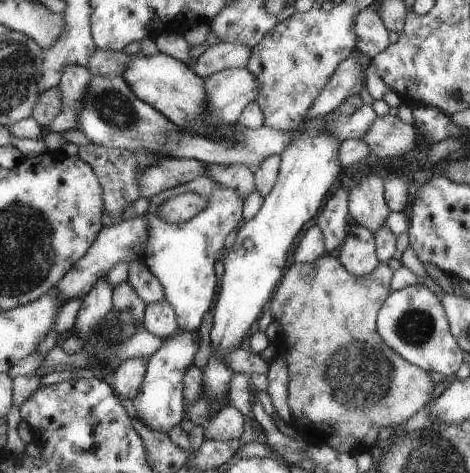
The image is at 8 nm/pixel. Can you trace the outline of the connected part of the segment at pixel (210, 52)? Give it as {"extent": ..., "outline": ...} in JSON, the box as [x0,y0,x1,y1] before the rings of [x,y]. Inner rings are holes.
{"extent":[190,41,250,79],"outline":[[[219,41],[206,48],[190,67],[198,77],[204,79],[228,68],[247,66],[250,54],[250,48],[245,45]]]}

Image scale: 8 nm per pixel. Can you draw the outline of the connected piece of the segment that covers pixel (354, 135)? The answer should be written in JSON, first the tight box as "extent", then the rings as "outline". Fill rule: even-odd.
{"extent":[323,105,376,140],"outline":[[[362,105],[353,114],[343,116],[336,111],[323,116],[326,129],[339,140],[361,139],[376,117],[371,105]]]}

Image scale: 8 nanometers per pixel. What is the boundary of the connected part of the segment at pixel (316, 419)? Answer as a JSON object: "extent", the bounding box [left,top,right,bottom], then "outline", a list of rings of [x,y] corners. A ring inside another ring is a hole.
{"extent":[269,253,433,453],"outline":[[[323,253],[317,257],[315,261],[308,263],[293,263],[285,270],[284,276],[281,277],[279,286],[271,300],[269,310],[273,320],[279,322],[282,326],[282,332],[277,334],[275,339],[271,339],[271,344],[277,346],[276,357],[283,357],[288,364],[288,394],[287,403],[290,410],[289,425],[304,438],[307,445],[313,446],[331,446],[336,451],[356,453],[361,451],[369,451],[371,446],[375,445],[375,438],[379,428],[390,426],[399,428],[399,424],[403,424],[405,420],[409,420],[421,406],[427,406],[431,401],[433,394],[433,380],[429,378],[429,374],[421,367],[415,366],[413,363],[407,362],[400,354],[393,352],[392,347],[385,344],[384,339],[380,337],[380,333],[376,330],[376,314],[383,307],[387,300],[389,291],[389,280],[391,280],[391,270],[387,263],[379,263],[375,269],[369,274],[363,276],[355,276],[345,270],[339,259],[331,253]]]}

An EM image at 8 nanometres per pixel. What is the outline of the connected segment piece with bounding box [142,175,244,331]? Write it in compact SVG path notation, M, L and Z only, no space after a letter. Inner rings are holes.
M204 175L193 180L165 189L159 195L148 198L144 217L148 224L148 239L143 247L143 264L161 283L165 300L174 308L174 315L179 329L197 330L201 316L211 306L215 294L215 276L213 260L215 250L223 248L225 236L237 228L241 218L241 205L244 201L231 189L214 182ZM179 193L199 193L208 198L207 206L182 223L166 223L157 216L158 206L165 198L175 197Z

